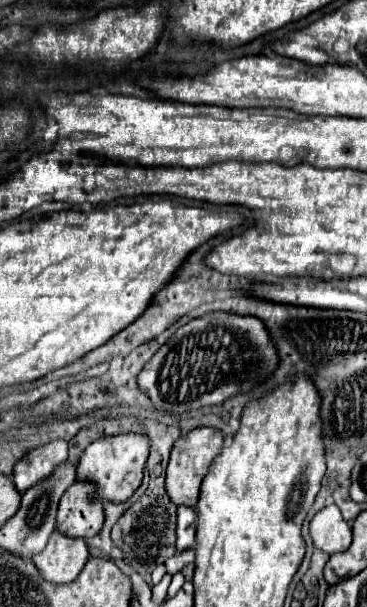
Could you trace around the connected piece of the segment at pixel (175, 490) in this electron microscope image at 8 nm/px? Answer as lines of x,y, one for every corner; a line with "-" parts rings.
194,428
188,434
180,436
170,452
170,462
166,470
166,492
170,500
178,506
196,506
198,494
200,494
200,482
208,474
208,468
216,454
222,450
222,434
216,428

